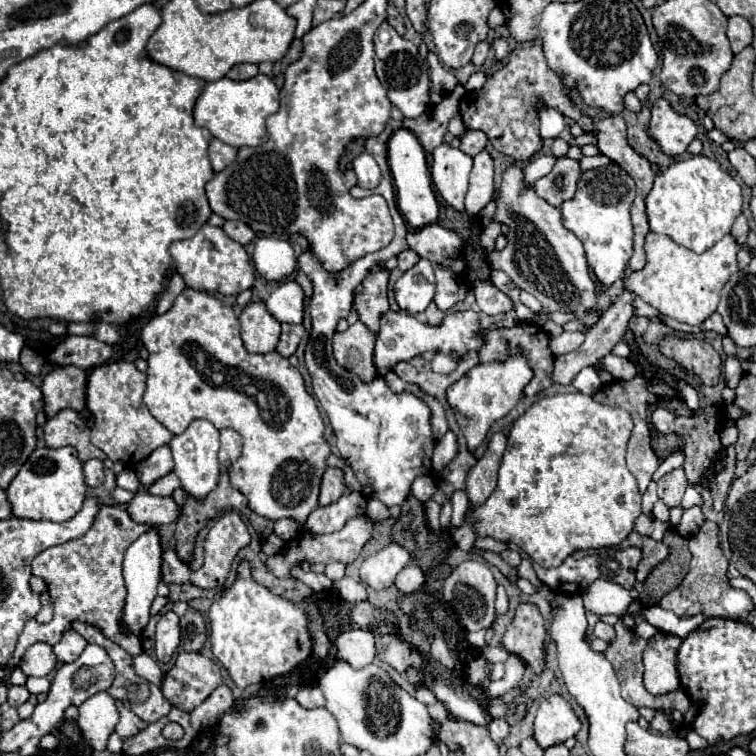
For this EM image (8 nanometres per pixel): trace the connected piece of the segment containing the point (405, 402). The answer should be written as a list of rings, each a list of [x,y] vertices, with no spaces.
[[[457,84],[453,92],[443,94],[443,100],[439,104],[429,106],[419,118],[403,120],[403,122],[389,120],[387,128],[379,136],[367,138],[365,152],[373,154],[373,158],[377,160],[377,164],[381,168],[383,178],[381,178],[379,186],[373,190],[363,190],[359,186],[353,186],[349,190],[349,194],[353,198],[363,198],[369,194],[381,194],[387,200],[393,222],[395,222],[395,238],[391,240],[389,246],[381,248],[379,252],[371,252],[371,254],[359,258],[357,262],[353,262],[353,266],[345,268],[339,274],[329,274],[327,270],[323,270],[323,266],[317,262],[317,258],[313,258],[311,252],[305,252],[299,256],[299,270],[303,274],[307,274],[307,278],[313,284],[313,296],[309,300],[309,314],[311,314],[313,326],[311,326],[309,342],[305,348],[305,364],[307,364],[307,370],[311,376],[313,394],[325,410],[325,414],[331,422],[331,428],[335,432],[337,448],[339,448],[341,456],[347,460],[347,464],[353,468],[357,480],[361,482],[363,494],[367,498],[381,500],[389,508],[401,506],[403,500],[407,498],[407,492],[409,492],[409,486],[413,484],[413,480],[417,476],[431,472],[431,454],[435,448],[435,440],[431,436],[431,426],[429,426],[431,410],[423,400],[419,400],[411,392],[401,392],[401,394],[391,392],[381,376],[377,376],[367,386],[355,374],[349,374],[345,368],[341,368],[335,362],[331,338],[335,334],[337,322],[341,318],[349,316],[349,312],[353,308],[353,292],[357,292],[357,288],[363,282],[363,278],[367,276],[367,272],[371,272],[375,266],[383,266],[389,258],[397,256],[401,250],[407,248],[407,240],[405,240],[407,224],[405,224],[405,220],[397,208],[397,202],[395,202],[393,178],[391,178],[391,170],[389,170],[389,162],[387,162],[387,140],[391,138],[391,134],[395,130],[407,128],[419,138],[421,146],[427,152],[433,152],[443,142],[449,120],[459,112],[459,100],[463,94],[465,94],[463,84]]]

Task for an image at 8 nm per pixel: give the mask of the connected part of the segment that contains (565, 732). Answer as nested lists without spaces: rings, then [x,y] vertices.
[[[553,694],[539,704],[533,728],[535,728],[533,738],[545,750],[555,744],[563,744],[567,738],[575,736],[581,728],[581,722],[571,710],[569,702],[559,694]]]

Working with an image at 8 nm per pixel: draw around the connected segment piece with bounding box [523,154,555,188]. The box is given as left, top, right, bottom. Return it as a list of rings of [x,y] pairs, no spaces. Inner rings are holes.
[[[539,154],[537,158],[533,158],[533,160],[525,166],[525,170],[523,170],[523,174],[525,174],[525,178],[523,178],[523,180],[525,180],[525,186],[531,188],[537,178],[549,174],[549,170],[553,168],[553,162],[555,162],[555,158],[553,158],[553,156],[545,156],[545,154]]]

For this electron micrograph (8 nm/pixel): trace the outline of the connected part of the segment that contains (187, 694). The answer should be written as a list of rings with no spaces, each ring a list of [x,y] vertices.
[[[179,652],[173,668],[165,674],[161,692],[171,706],[193,712],[221,684],[221,670],[213,660],[199,652]]]

